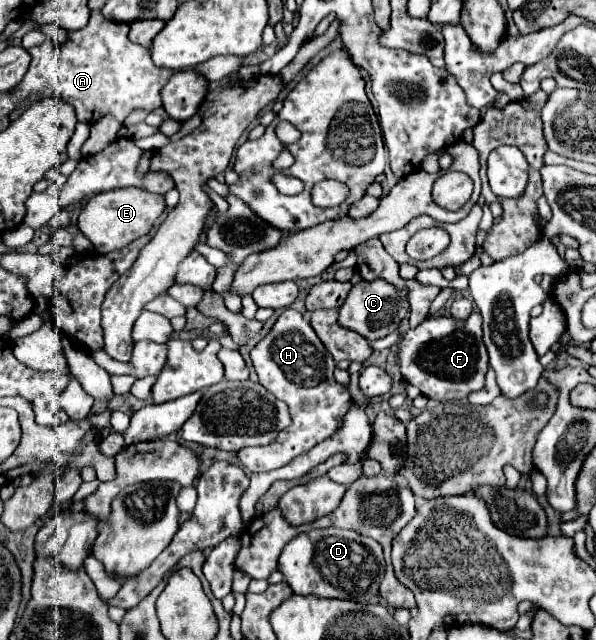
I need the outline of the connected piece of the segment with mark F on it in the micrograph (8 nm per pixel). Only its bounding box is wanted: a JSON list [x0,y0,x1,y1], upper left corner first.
[398,312,488,402]

